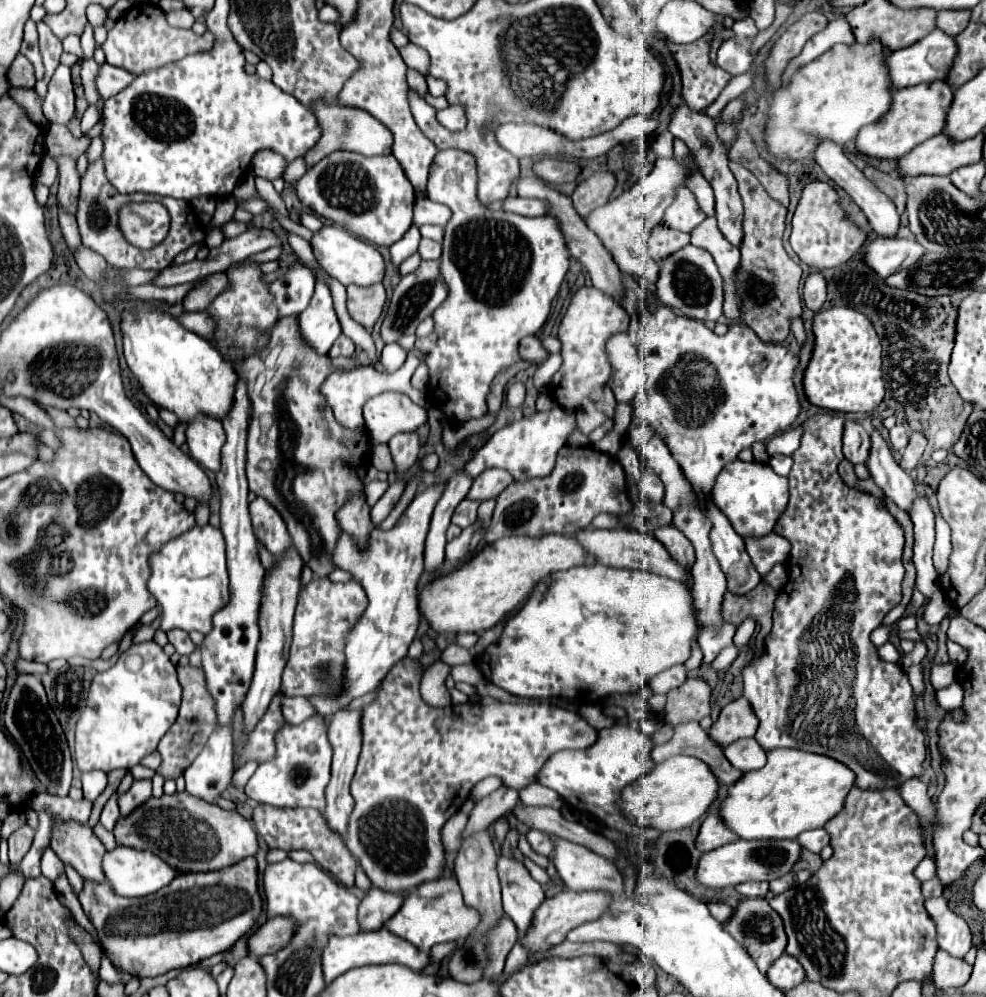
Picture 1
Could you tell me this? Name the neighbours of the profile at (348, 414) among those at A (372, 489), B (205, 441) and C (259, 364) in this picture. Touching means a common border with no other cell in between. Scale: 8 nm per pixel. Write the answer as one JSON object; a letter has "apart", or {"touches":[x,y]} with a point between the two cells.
{"A":"apart","B":"apart","C":{"touches":[329,406]}}

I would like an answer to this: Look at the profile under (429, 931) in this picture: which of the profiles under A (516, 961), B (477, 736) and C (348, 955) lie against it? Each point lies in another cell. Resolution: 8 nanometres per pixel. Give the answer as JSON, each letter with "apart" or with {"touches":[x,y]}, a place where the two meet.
{"A":"apart","B":{"touches":[422,883]},"C":{"touches":[405,940]}}

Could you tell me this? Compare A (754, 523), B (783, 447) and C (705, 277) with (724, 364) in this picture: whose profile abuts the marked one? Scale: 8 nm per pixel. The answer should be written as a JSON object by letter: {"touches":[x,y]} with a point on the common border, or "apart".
{"A":{"touches":[718,474]},"B":{"touches":[778,433]},"C":{"touches":[684,314]}}

